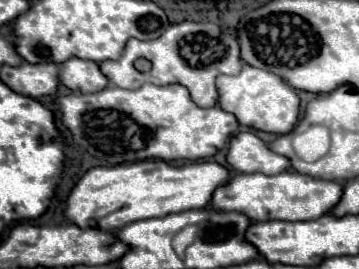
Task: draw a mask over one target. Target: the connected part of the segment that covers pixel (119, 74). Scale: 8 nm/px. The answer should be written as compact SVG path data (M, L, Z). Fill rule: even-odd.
M179 22L171 24L159 38L155 40L135 40L131 38L125 46L125 52L119 60L105 60L99 64L103 76L119 88L139 88L145 82L155 86L181 84L189 90L191 100L199 108L211 108L217 104L215 78L219 74L237 74L243 62L239 60L239 44L235 44L235 36L225 34L217 24L211 22ZM137 58L147 58L151 62L151 70L141 74L133 68Z

